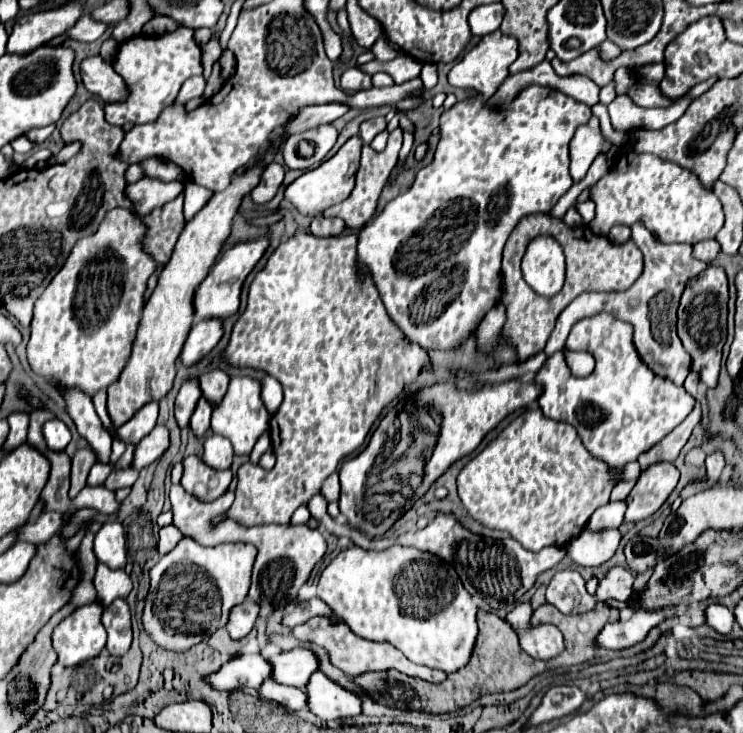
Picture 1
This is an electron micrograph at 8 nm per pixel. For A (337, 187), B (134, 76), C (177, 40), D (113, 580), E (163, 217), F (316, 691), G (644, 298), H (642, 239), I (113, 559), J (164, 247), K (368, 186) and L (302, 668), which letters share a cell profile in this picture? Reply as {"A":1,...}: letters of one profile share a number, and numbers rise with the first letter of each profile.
{"A":1,"B":2,"C":2,"D":3,"E":4,"F":5,"G":6,"H":6,"I":7,"J":4,"K":8,"L":9}

